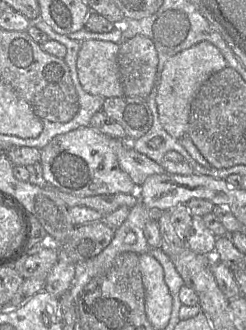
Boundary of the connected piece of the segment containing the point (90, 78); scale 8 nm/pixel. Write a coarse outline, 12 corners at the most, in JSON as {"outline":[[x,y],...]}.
{"outline":[[84,40],[77,70],[82,88],[124,95],[120,44]]}

